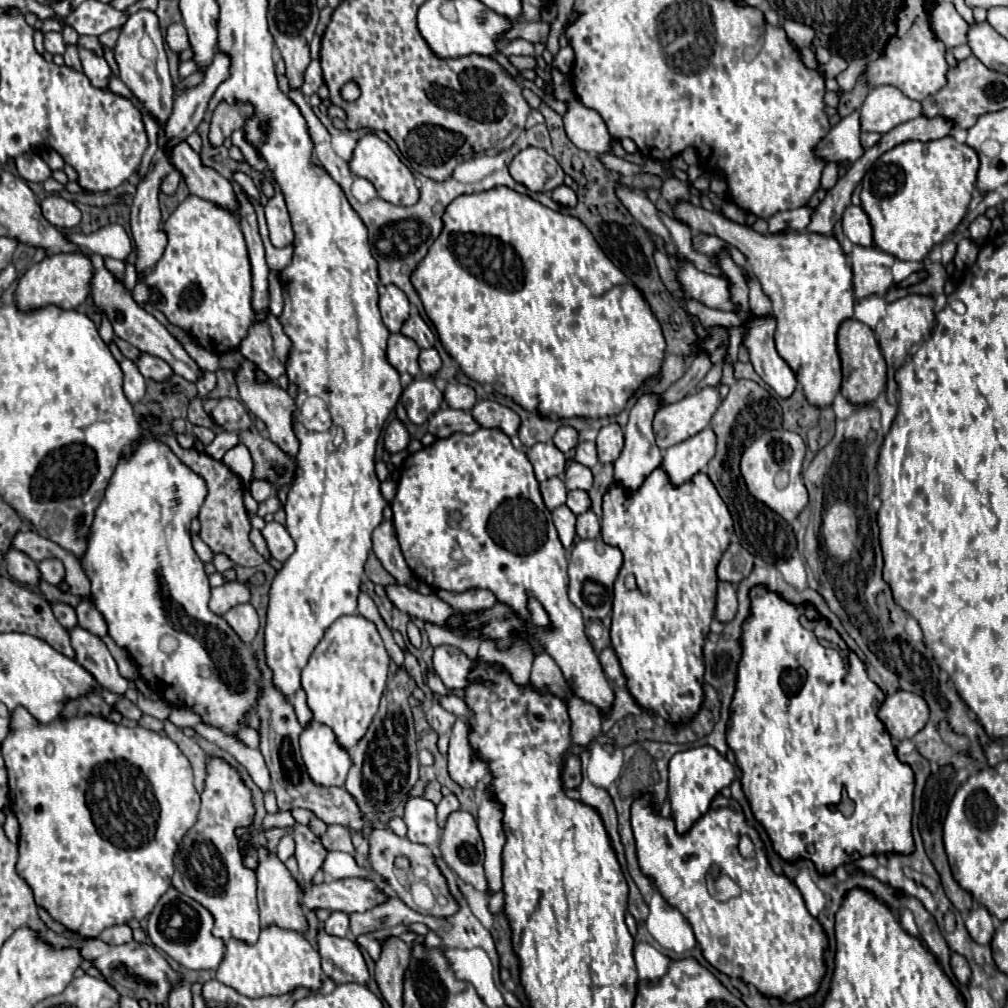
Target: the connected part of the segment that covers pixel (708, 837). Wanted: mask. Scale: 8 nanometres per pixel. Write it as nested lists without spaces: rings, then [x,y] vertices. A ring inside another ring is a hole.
[[[649,795],[637,799],[631,807],[631,825],[641,871],[653,877],[667,903],[679,909],[691,923],[703,957],[717,971],[731,979],[751,983],[761,995],[775,997],[783,1003],[795,1003],[815,995],[825,975],[823,953],[827,949],[827,935],[823,927],[815,917],[811,921],[799,889],[787,877],[777,875],[771,869],[767,853],[763,855],[759,833],[747,825],[735,799],[717,795],[711,807],[713,809],[685,835],[679,835],[673,819],[661,817],[651,807]],[[747,833],[755,843],[753,859],[741,857],[737,849],[741,835]],[[713,865],[721,867],[721,871],[731,875],[731,879],[741,887],[737,899],[721,903],[707,893],[705,873]]]

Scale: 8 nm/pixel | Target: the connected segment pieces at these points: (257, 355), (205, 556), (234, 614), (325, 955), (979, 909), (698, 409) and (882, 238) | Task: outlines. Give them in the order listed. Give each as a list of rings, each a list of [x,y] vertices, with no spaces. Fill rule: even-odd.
[[[269,315],[263,323],[253,321],[249,335],[239,345],[239,353],[261,367],[273,381],[285,375],[291,341],[281,329],[281,323]]]
[[[197,535],[193,537],[193,547],[195,547],[197,555],[201,557],[201,561],[205,561],[205,563],[207,563],[207,561],[213,561],[213,553],[211,553],[211,549],[209,549]]]
[[[243,603],[229,609],[229,613],[225,613],[225,621],[241,637],[241,641],[251,643],[255,639],[257,629],[259,629],[259,617],[251,603]]]
[[[323,927],[317,931],[317,945],[321,955],[323,973],[335,981],[335,983],[361,983],[365,985],[369,981],[369,971],[365,965],[365,959],[351,939],[341,939],[327,935]]]
[[[973,905],[973,909],[969,911],[969,915],[965,919],[965,927],[967,927],[969,935],[981,945],[989,943],[993,937],[993,931],[995,931],[993,917],[983,905]]]
[[[705,387],[699,393],[693,393],[679,403],[661,407],[655,413],[653,433],[659,449],[667,449],[675,443],[681,443],[699,431],[703,431],[719,405],[719,391]]]
[[[951,135],[933,141],[905,141],[883,153],[861,181],[861,207],[869,215],[873,227],[873,241],[885,253],[901,261],[923,261],[935,245],[941,245],[961,223],[967,213],[971,191],[975,187],[979,169],[977,151],[969,145],[957,143]]]

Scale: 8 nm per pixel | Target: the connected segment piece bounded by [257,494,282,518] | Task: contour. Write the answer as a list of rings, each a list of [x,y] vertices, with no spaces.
[[[274,494],[269,499],[259,504],[257,515],[264,518],[267,514],[274,514],[281,507],[277,494]]]

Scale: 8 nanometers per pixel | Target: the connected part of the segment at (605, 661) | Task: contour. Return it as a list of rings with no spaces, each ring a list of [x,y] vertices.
[[[611,647],[603,649],[603,653],[599,655],[599,661],[601,661],[601,667],[609,681],[617,681],[621,677],[621,665],[619,665],[619,659]]]

